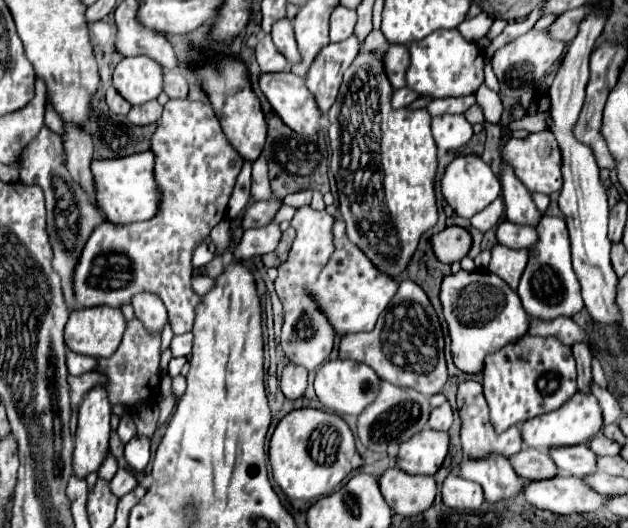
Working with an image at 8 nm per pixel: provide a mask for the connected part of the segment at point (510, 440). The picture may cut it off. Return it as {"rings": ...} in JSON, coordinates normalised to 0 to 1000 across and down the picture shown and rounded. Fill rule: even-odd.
{"rings":[[[739,722],[729,729],[729,786],[736,794],[736,858],[742,869],[771,869],[774,862],[799,862],[812,869],[831,850],[831,828],[825,809],[812,809],[806,820],[790,824],[780,794],[777,794],[777,767],[768,748],[768,729],[761,722]]]}

